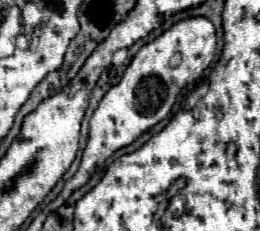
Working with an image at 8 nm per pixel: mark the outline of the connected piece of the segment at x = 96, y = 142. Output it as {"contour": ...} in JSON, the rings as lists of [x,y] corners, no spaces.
{"contour":[[[207,17],[181,19],[175,25],[171,25],[165,33],[161,33],[157,39],[143,45],[131,59],[121,81],[105,93],[99,107],[95,109],[89,121],[89,141],[83,151],[81,165],[77,173],[65,183],[57,199],[47,205],[47,213],[57,209],[61,203],[65,203],[65,199],[69,199],[69,195],[75,189],[83,187],[91,179],[97,167],[105,167],[105,161],[117,149],[131,145],[137,137],[149,131],[155,123],[165,119],[179,91],[187,85],[189,79],[195,81],[201,77],[201,73],[213,61],[215,51],[217,51],[215,27]]]}

